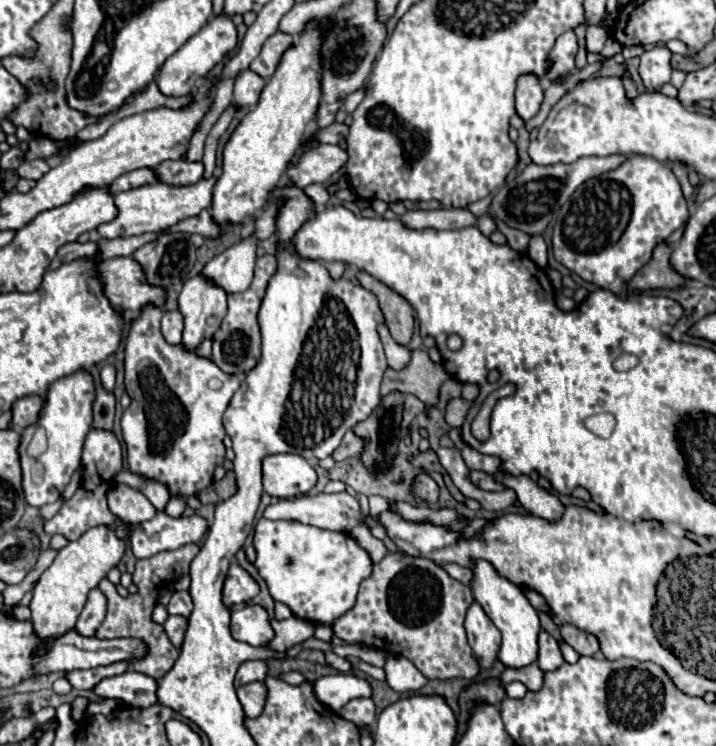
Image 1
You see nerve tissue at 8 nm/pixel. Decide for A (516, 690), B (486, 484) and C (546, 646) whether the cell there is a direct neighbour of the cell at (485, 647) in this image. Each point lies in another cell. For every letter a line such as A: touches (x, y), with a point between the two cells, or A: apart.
A: apart
B: apart
C: apart

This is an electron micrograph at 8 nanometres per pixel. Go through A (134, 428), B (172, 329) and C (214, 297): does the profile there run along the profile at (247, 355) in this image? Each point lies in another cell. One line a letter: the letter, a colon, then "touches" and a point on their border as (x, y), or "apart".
A: touches (222, 370)
B: apart
C: touches (222, 317)

